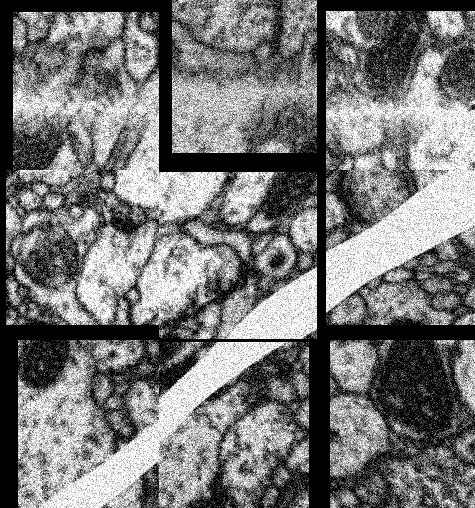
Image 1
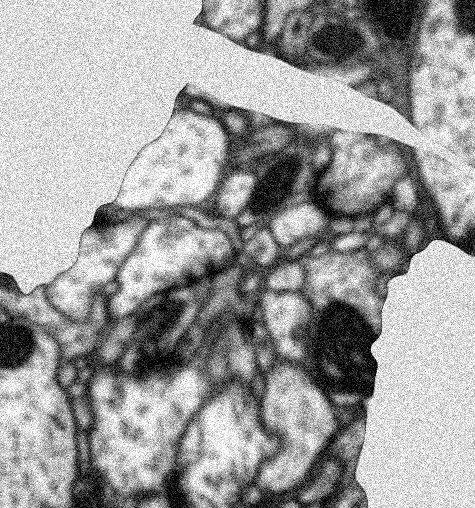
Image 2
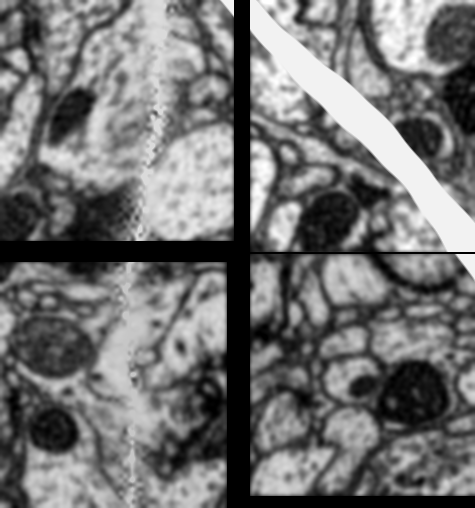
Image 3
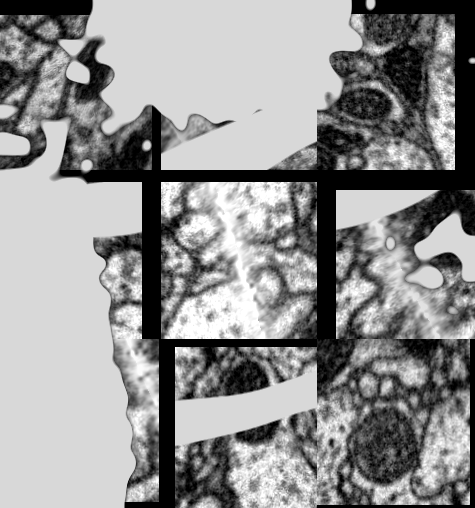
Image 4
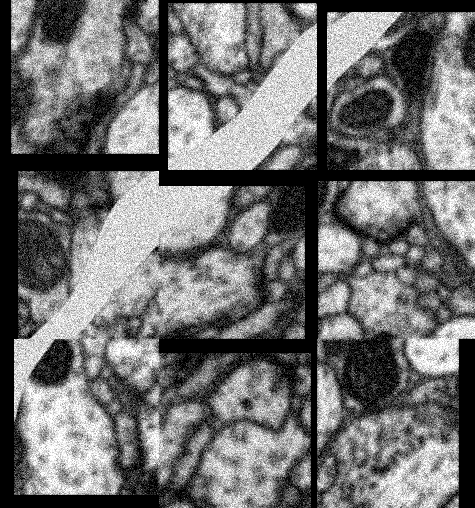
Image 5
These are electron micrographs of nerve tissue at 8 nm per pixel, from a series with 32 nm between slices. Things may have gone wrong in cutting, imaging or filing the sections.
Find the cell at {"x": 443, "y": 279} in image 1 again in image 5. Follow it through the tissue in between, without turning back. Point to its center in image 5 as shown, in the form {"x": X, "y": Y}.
{"x": 426, "y": 282}

